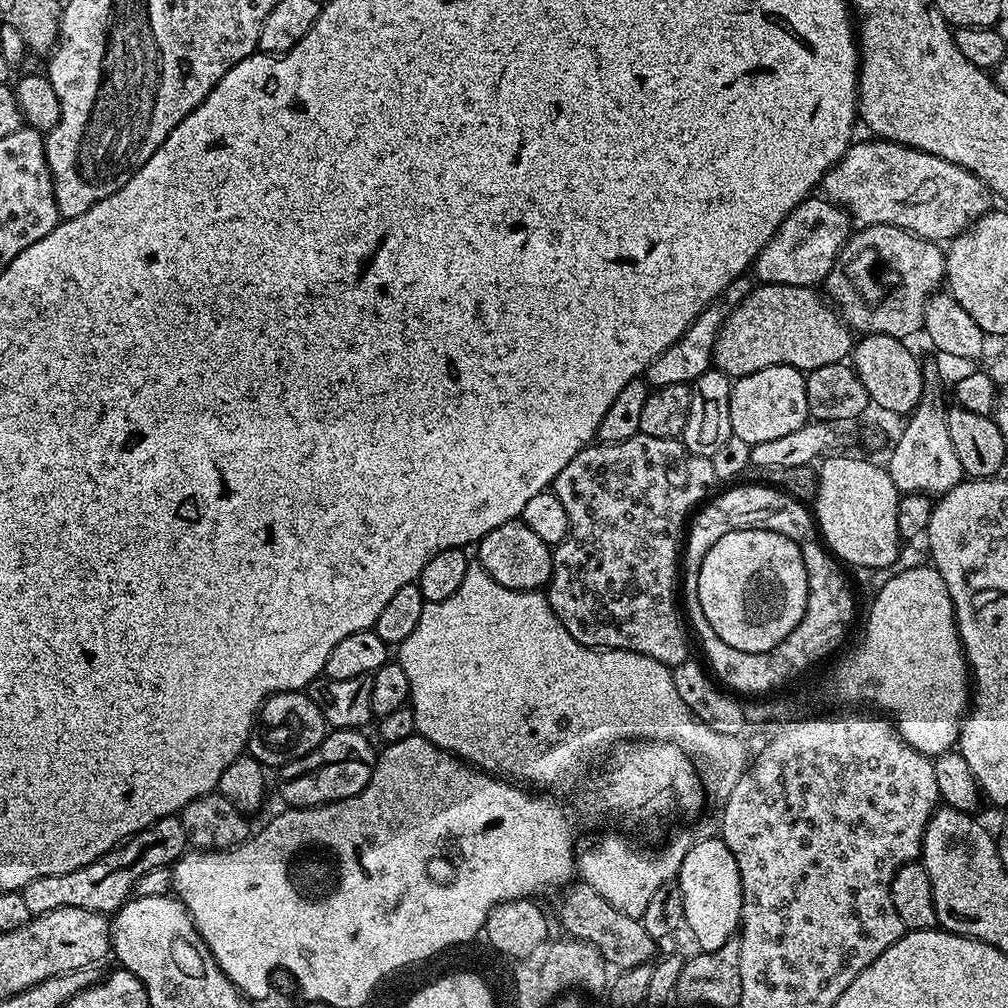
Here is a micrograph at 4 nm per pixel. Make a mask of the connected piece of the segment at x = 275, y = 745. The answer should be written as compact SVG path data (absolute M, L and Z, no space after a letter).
M303 691L276 692L268 697L256 713L256 723L248 738L247 755L268 770L279 770L284 765L310 754L319 746L330 729L322 718L322 710Z

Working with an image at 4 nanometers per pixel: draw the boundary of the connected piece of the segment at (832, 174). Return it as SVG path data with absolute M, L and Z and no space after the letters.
M867 139L861 144L856 142L849 146L844 157L827 172L822 181L823 195L833 204L839 204L853 221L860 220L856 222L864 226L898 226L902 230L921 236L924 240L951 242L993 207L993 197L988 187L974 174L970 174L970 170L954 162L946 162L946 158L938 158L929 152L919 152L917 148L893 144L891 140Z

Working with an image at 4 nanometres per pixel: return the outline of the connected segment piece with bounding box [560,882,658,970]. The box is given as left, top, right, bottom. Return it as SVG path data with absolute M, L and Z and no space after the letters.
M573 883L567 892L568 897L560 904L560 924L568 931L565 933L569 937L595 946L616 970L652 964L657 959L658 942L646 934L643 923L637 917L622 914L622 910L610 906L610 902L606 902L606 898L602 898L602 894L589 884Z

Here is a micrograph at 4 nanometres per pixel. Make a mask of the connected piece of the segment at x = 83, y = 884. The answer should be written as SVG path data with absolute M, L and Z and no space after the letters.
M179 815L164 816L136 835L128 837L124 843L102 854L94 862L78 870L70 870L70 874L46 874L46 878L34 878L34 882L30 882L22 890L26 907L30 909L32 917L41 916L50 910L62 910L66 906L115 914L135 893L136 884L142 874L150 874L150 870L175 865L188 847L186 826L182 826Z

